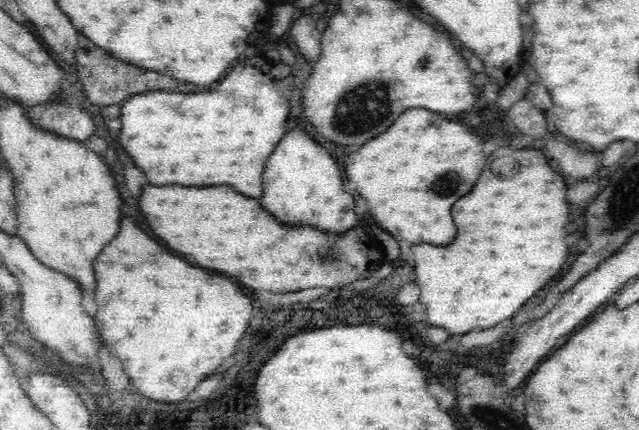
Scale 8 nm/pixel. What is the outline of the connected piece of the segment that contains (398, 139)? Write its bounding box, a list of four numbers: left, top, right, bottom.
[345,108,485,244]

